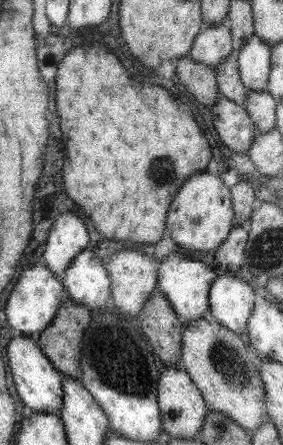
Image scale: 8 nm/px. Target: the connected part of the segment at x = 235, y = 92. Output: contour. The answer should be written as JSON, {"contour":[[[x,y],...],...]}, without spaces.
{"contour":[[[233,52],[217,66],[216,85],[219,87],[219,96],[244,106],[247,90],[240,80],[236,55]]]}

